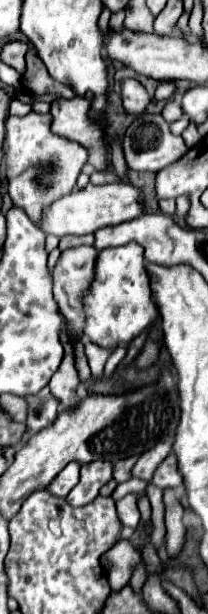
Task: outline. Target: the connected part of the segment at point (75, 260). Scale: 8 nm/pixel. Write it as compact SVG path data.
M74 246L68 248L60 254L60 260L56 262L52 274L54 274L54 298L60 306L62 316L66 318L66 336L68 342L74 348L74 338L84 338L84 304L80 302L80 298L84 298L84 294L88 294L88 284L92 284L94 278L94 264L96 264L96 254L98 250L94 246Z

